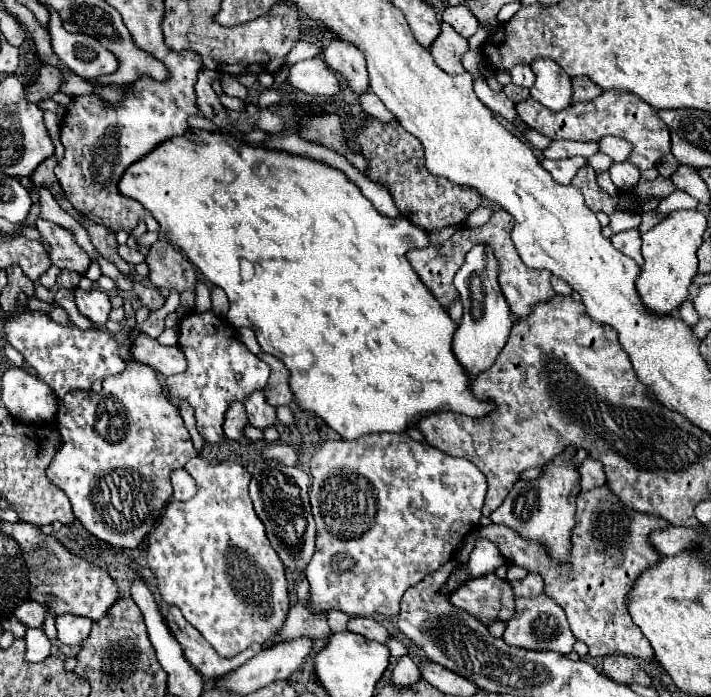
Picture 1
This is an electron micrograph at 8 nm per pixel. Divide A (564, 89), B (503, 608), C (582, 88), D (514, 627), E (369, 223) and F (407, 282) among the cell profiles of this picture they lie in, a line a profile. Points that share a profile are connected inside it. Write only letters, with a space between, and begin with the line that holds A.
A
B
C
D
E F

